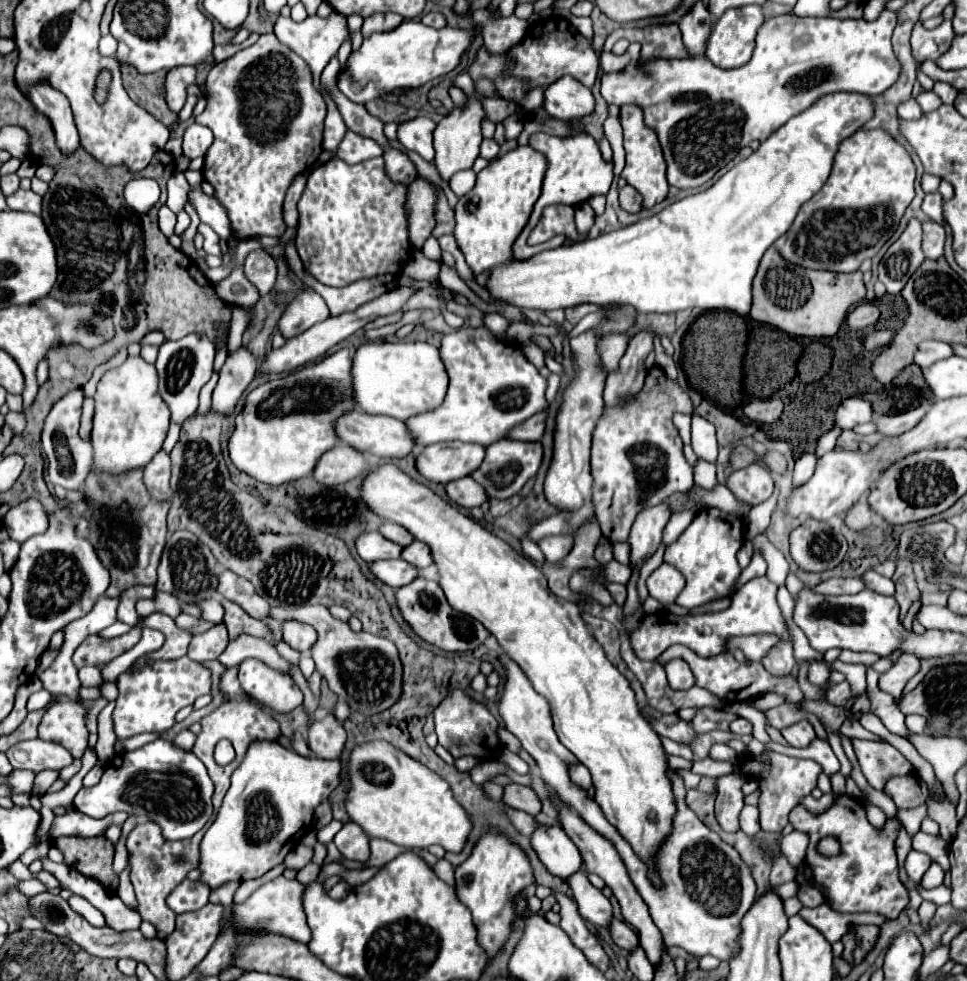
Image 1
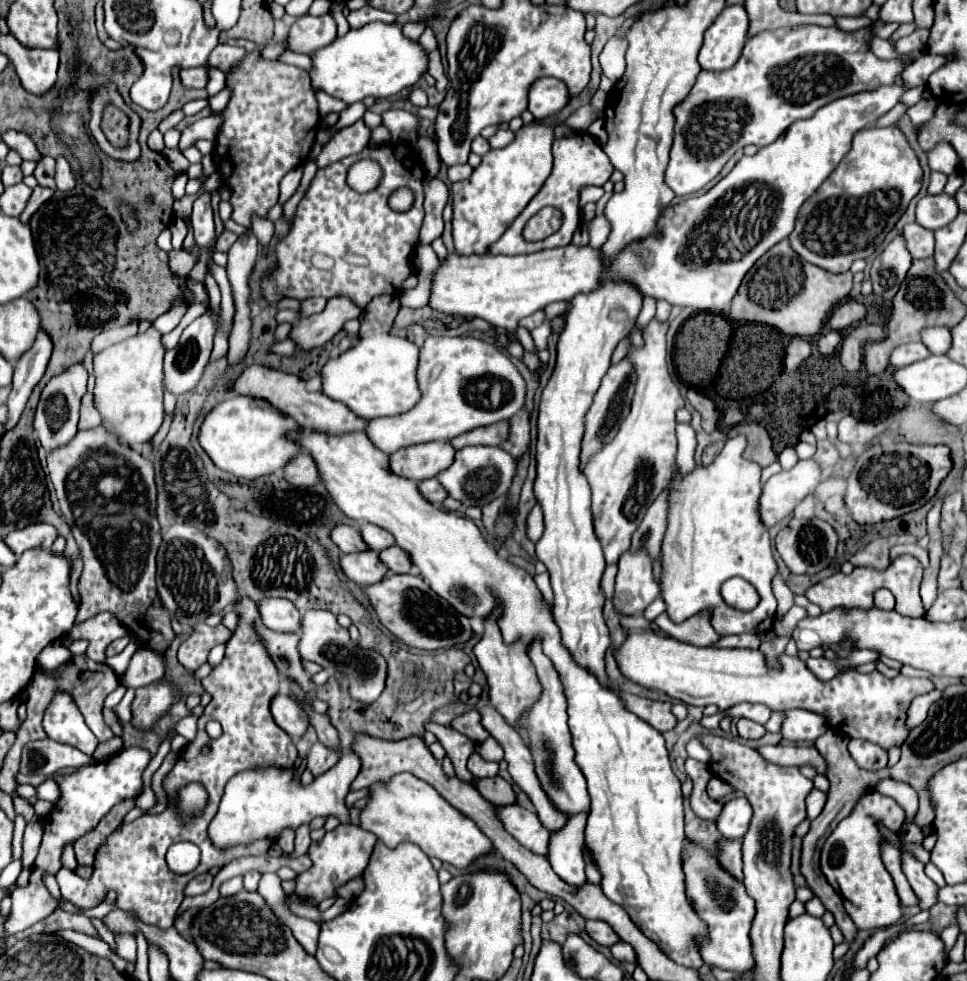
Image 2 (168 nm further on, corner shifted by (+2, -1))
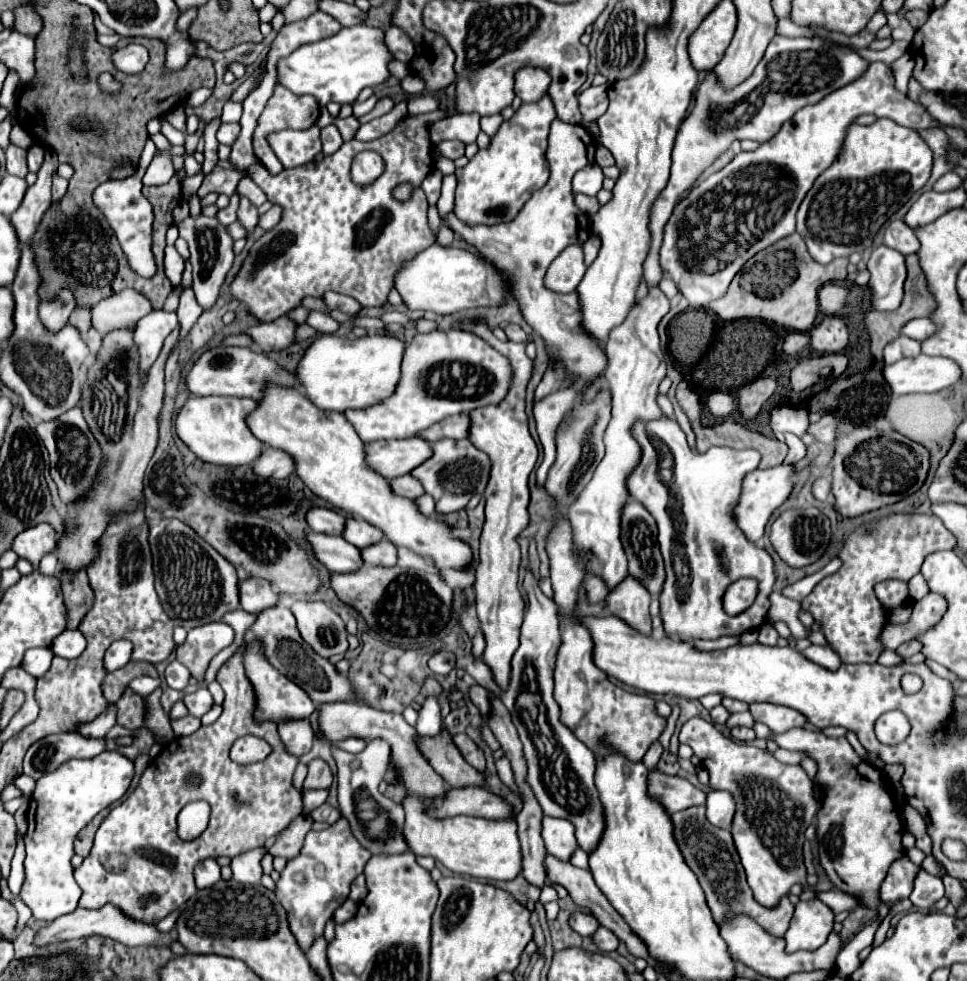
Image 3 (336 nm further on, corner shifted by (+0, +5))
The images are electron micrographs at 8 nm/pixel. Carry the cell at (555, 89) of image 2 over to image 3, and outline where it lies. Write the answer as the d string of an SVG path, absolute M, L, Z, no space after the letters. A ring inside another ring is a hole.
M521 67L515 73L515 95L525 103L535 103L541 99L549 89L549 75L541 71L539 67Z

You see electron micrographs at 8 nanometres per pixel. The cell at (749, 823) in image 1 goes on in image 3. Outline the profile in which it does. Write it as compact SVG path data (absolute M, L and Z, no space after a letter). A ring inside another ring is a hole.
M709 791L705 807L711 825L729 829L729 823L733 821L733 797L727 791Z

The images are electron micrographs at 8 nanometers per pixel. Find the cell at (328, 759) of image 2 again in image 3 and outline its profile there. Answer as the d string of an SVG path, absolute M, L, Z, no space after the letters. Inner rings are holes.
M313 759L309 763L309 773L307 773L307 779L303 783L303 791L307 791L307 789L329 789L331 781L333 781L333 775L331 775L329 765L323 759Z

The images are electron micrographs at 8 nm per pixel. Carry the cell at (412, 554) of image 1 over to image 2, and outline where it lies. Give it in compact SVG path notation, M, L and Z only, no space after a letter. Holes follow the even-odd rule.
M393 545L393 547L387 547L379 553L379 557L385 561L385 565L389 567L391 573L409 573L411 569L411 557L407 555L407 551L403 551L401 547Z

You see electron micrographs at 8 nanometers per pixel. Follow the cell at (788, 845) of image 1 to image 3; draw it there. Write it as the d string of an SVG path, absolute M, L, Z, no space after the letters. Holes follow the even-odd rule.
M921 869L919 875L915 877L915 887L909 899L919 909L931 909L931 905L935 905L943 895L945 895L945 887L941 879Z

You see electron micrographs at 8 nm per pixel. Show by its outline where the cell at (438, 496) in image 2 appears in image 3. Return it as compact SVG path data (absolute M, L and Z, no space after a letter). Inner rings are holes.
M401 475L389 481L389 487L395 495L399 497L407 497L407 499L415 499L419 495L423 495L423 487L421 483L417 483L417 479L413 479L411 475Z

